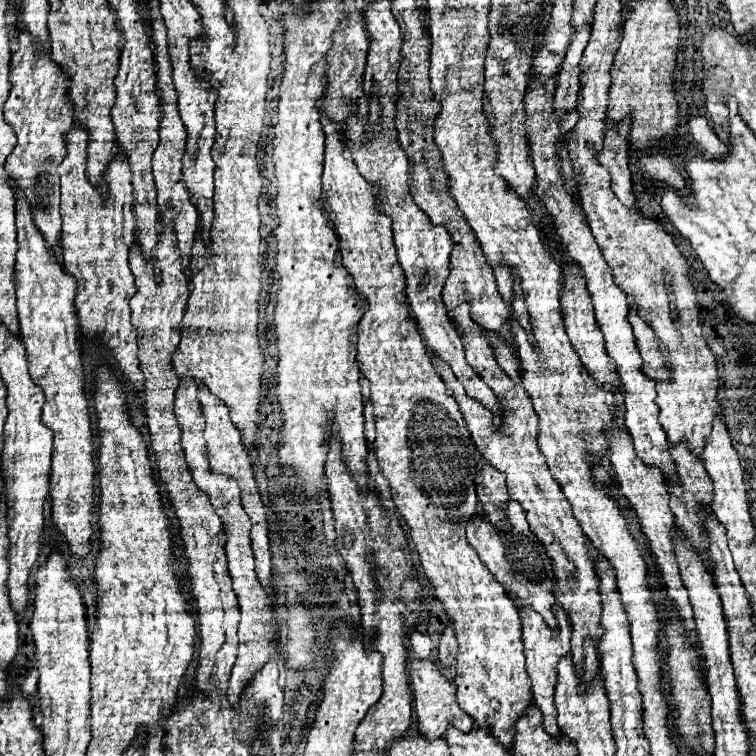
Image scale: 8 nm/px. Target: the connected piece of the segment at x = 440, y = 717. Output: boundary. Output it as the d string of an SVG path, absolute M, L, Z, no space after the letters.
M418 659L410 663L410 681L414 691L414 711L418 717L418 729L420 735L426 739L440 739L446 735L446 729L454 725L460 731L472 731L474 721L468 713L464 713L456 703L456 687L442 675L438 663L432 663L430 659Z

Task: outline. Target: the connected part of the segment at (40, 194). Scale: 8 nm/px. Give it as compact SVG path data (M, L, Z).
M18 29L20 49L12 55L10 65L10 97L4 105L6 123L12 125L16 133L16 147L8 155L4 167L8 173L8 183L12 189L24 189L30 203L36 227L50 251L60 247L62 237L62 217L60 217L60 177L58 165L66 157L64 135L74 125L74 109L68 101L68 77L60 73L60 67L44 51L36 51L32 35Z

